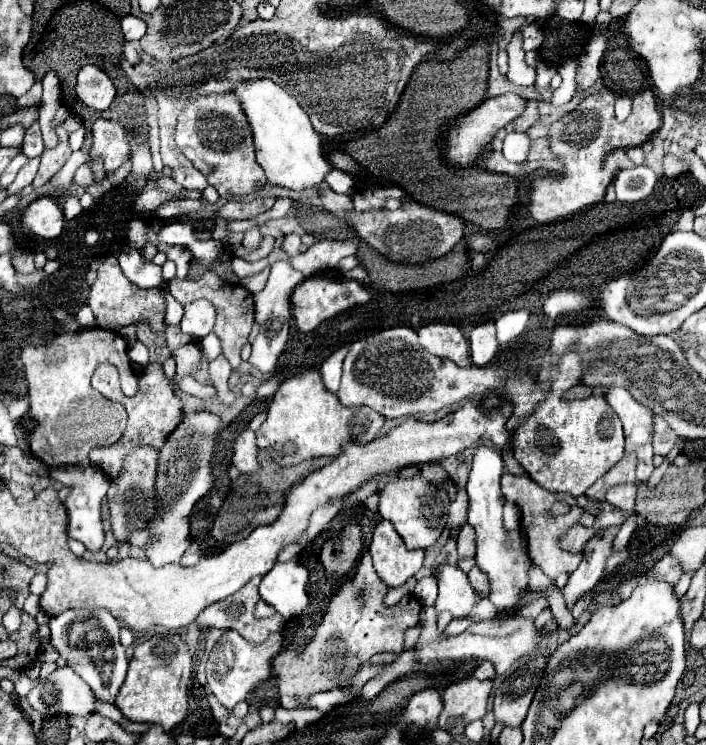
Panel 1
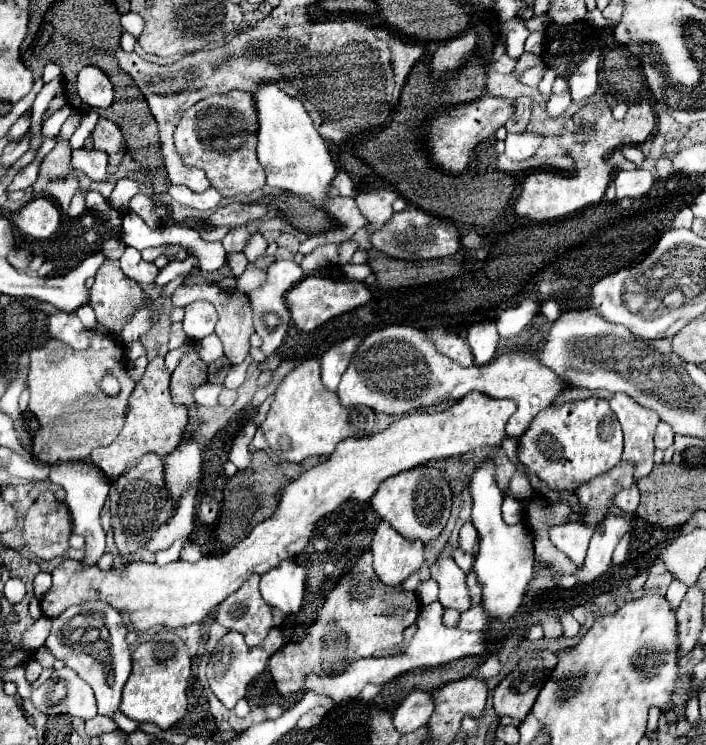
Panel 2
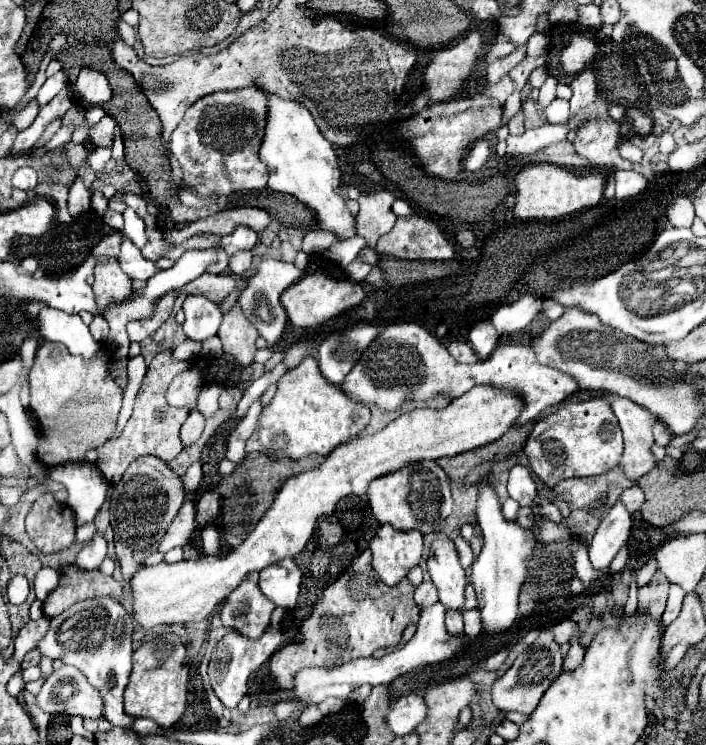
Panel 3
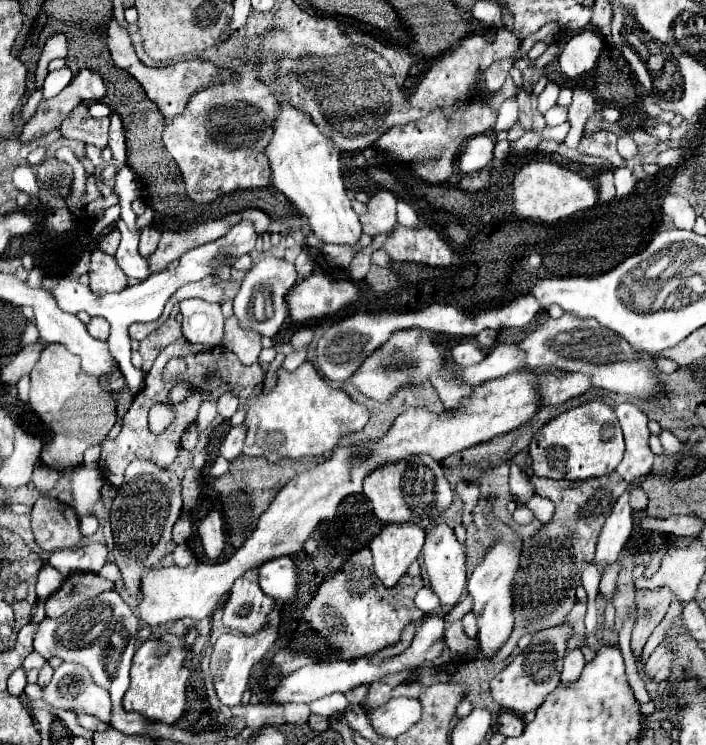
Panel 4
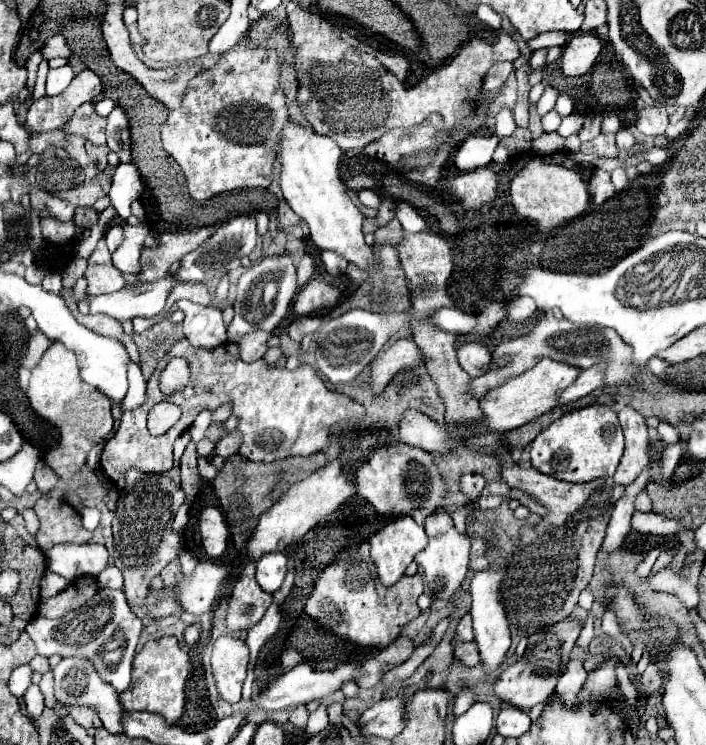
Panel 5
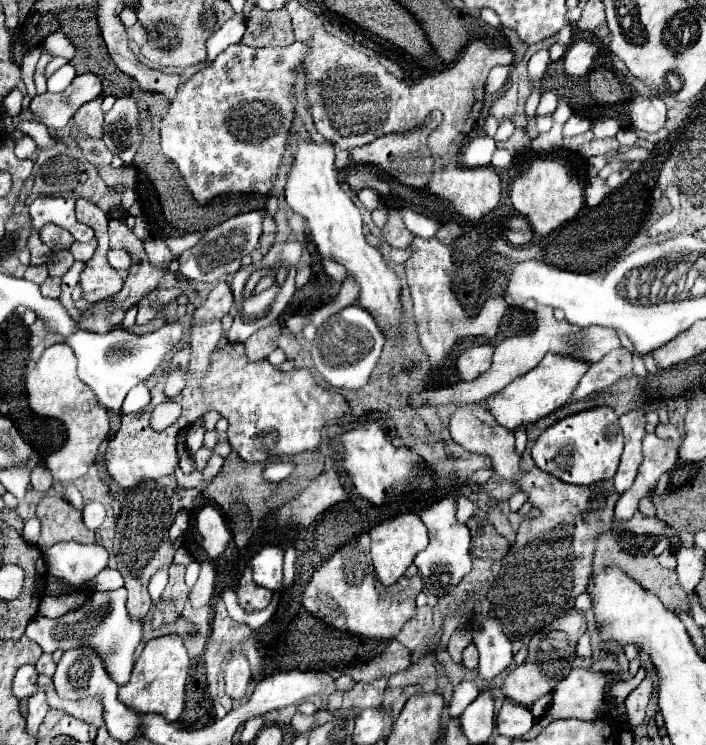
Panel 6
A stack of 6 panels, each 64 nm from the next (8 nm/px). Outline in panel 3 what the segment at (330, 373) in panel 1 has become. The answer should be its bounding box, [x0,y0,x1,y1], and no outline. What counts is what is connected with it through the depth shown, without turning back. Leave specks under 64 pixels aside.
[318,322,384,386]

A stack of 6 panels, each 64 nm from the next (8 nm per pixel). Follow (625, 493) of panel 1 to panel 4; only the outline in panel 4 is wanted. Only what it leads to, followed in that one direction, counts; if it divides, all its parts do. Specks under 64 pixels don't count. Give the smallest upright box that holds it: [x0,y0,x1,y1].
[630,486,648,510]

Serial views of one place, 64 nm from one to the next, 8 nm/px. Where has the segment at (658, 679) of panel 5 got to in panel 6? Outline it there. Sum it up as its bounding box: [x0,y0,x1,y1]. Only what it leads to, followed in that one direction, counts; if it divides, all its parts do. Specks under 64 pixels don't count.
[626,674,656,728]

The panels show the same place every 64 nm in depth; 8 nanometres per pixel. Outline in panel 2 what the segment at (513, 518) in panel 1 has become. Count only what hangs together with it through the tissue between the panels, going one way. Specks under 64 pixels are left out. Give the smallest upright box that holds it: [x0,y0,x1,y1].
[502,496,524,524]

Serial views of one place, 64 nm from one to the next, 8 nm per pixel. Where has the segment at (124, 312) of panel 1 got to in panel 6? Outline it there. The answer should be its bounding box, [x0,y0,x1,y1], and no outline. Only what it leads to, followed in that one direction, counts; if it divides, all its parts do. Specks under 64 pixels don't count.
[80,228,124,302]

